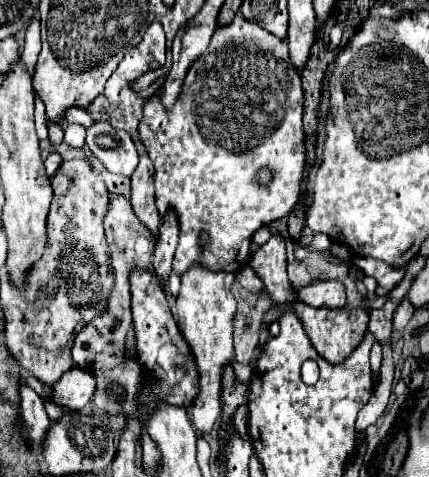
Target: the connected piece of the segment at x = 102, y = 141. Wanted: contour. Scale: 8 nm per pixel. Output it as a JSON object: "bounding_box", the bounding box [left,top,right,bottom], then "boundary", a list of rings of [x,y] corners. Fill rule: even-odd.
{"bounding_box":[87,122,139,176],"boundary":[[[95,122],[93,126],[87,128],[87,146],[89,146],[89,150],[103,162],[103,166],[105,166],[109,172],[113,172],[113,174],[131,176],[133,170],[135,170],[137,164],[139,164],[139,154],[137,154],[137,148],[135,148],[131,136],[129,136],[125,130],[113,128],[109,122]]]}

